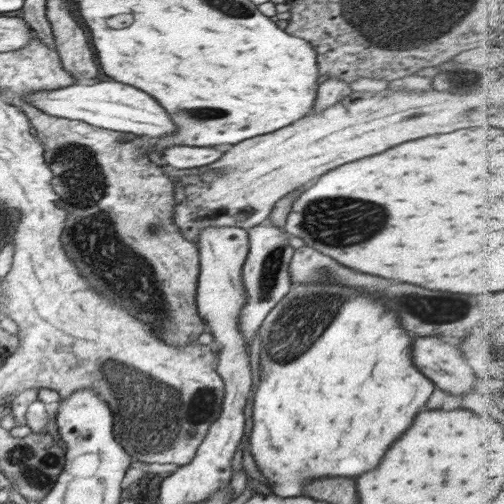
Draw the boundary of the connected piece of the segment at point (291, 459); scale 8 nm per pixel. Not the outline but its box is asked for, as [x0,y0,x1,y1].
[249,282,434,498]

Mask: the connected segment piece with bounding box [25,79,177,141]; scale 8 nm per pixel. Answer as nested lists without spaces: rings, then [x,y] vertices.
[[[114,79],[100,81],[92,85],[68,85],[56,90],[38,91],[27,94],[25,98],[34,108],[44,114],[78,120],[98,128],[148,136],[156,140],[158,138],[170,139],[177,132],[174,121],[156,100],[152,100],[148,94],[140,92],[138,88],[132,88],[129,84],[122,84]]]

